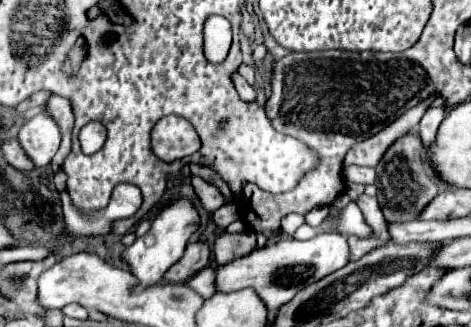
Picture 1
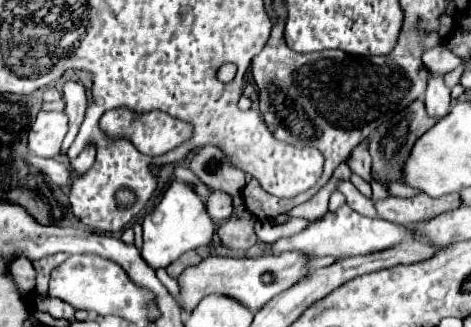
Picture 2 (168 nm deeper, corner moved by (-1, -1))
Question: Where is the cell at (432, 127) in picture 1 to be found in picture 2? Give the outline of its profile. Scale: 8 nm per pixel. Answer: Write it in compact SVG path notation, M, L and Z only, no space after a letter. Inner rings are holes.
M433 74L427 80L425 90L425 106L431 116L443 118L451 108L451 90L445 86L441 74Z

